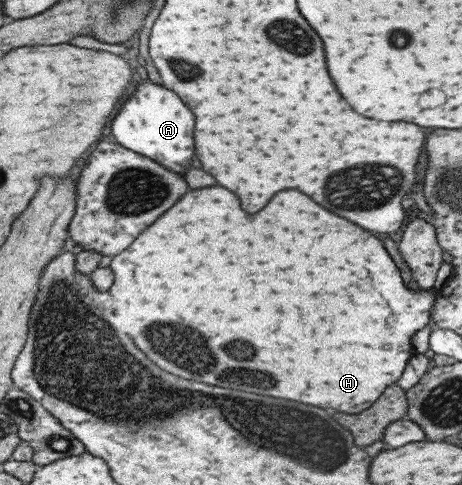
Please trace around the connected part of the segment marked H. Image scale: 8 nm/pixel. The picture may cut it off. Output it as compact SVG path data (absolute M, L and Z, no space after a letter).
M204 187L204 189L188 191L166 213L162 213L148 229L144 229L144 233L140 233L132 241L132 245L124 249L124 253L114 255L108 267L114 277L108 289L108 297L110 297L112 311L122 313L122 317L116 317L120 329L162 371L168 371L182 379L200 381L206 385L216 385L216 387L226 387L226 389L236 389L236 391L246 391L256 395L282 397L282 399L306 403L312 407L322 407L322 409L330 407L342 413L360 413L362 409L370 407L378 399L378 395L384 391L384 387L392 385L400 377L404 363L412 355L410 339L414 331L427 325L430 319L429 311L433 309L435 298L434 288L408 291L408 287L402 283L398 275L396 265L390 261L382 243L372 233L352 225L342 217L336 217L334 213L328 213L326 209L320 209L320 205L316 205L306 195L292 189L272 195L272 199L264 205L264 209L260 209L254 215L246 215L238 207L236 195L222 187Z

